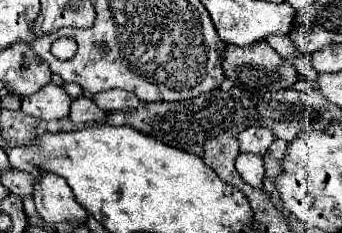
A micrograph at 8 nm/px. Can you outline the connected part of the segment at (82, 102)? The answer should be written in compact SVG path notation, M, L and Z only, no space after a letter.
M79 97L79 99L75 99L73 105L71 105L71 115L69 115L69 119L79 125L79 123L103 121L105 115L107 115L107 113L103 113L91 99Z

